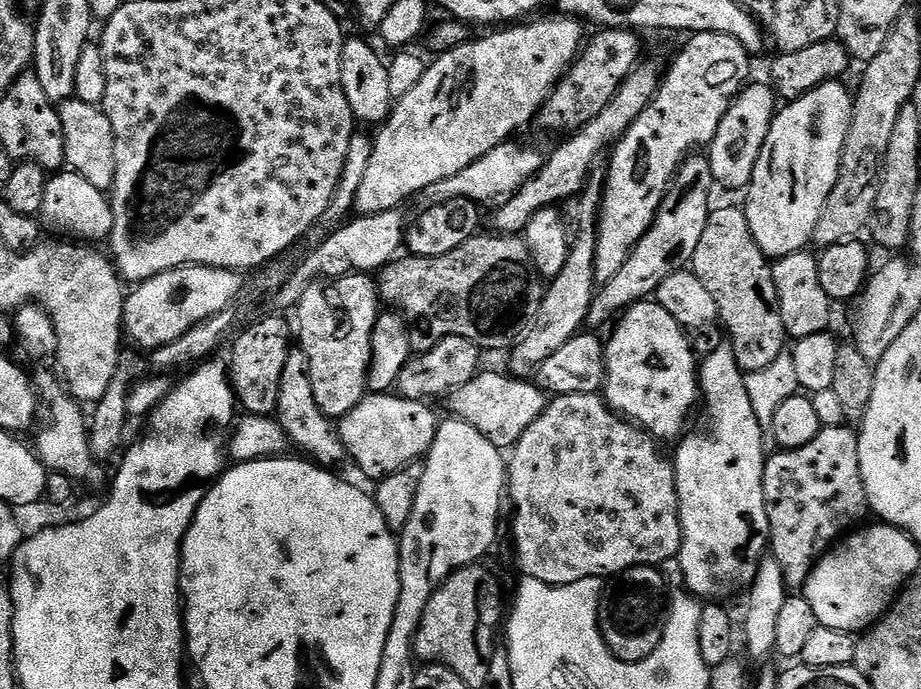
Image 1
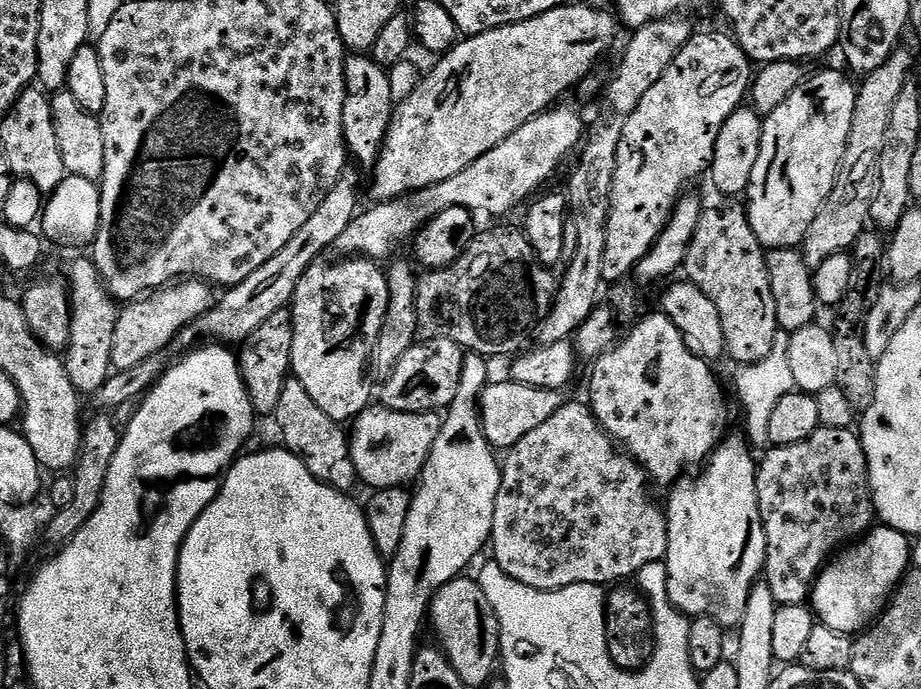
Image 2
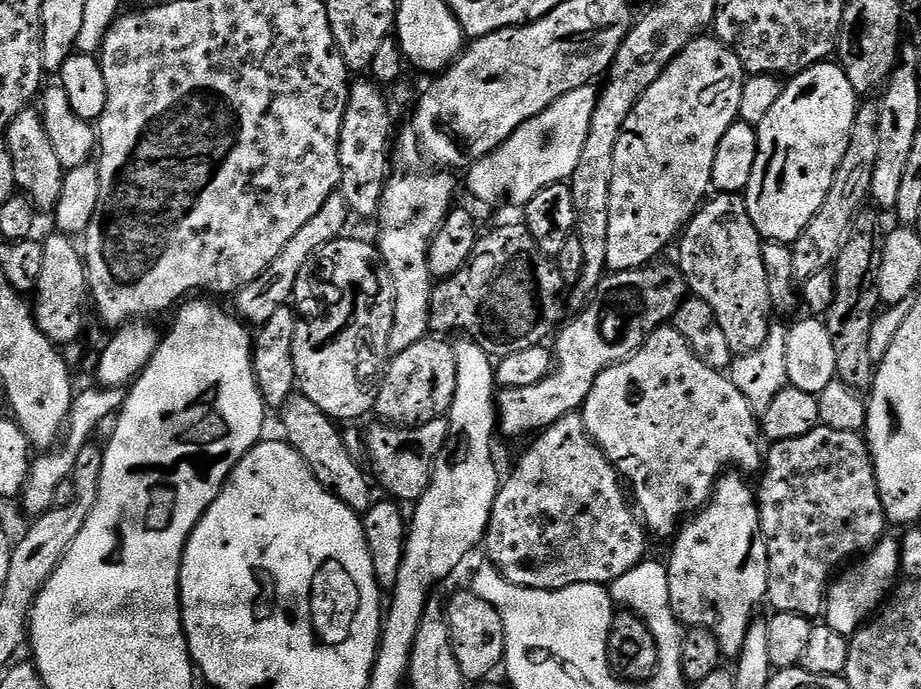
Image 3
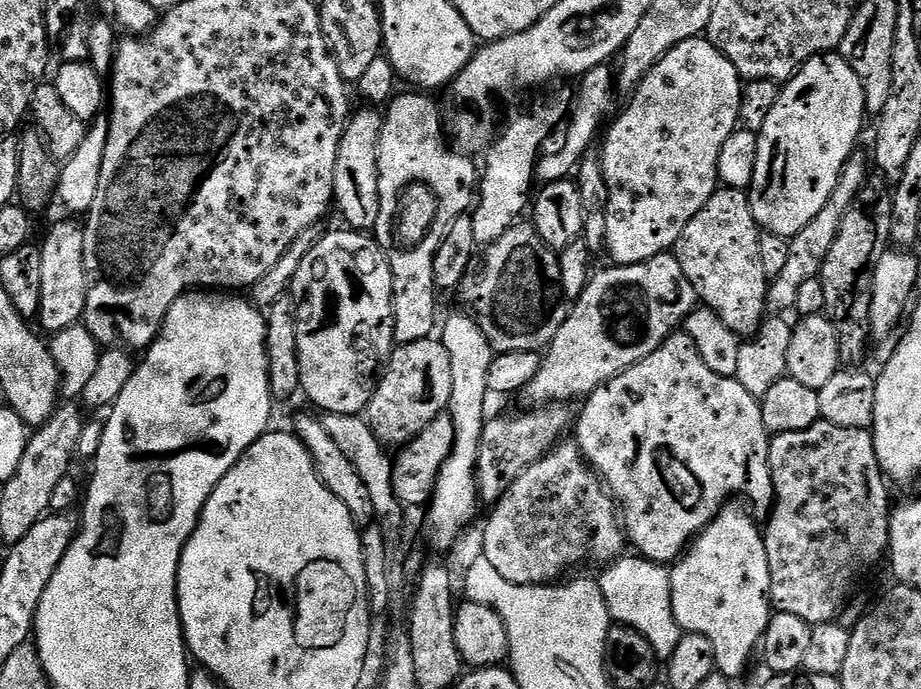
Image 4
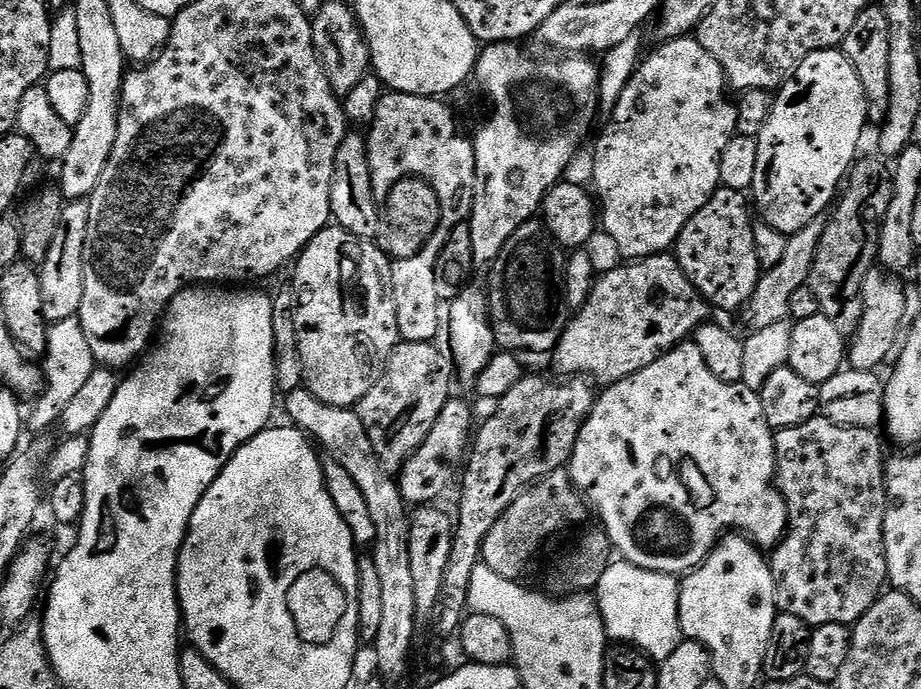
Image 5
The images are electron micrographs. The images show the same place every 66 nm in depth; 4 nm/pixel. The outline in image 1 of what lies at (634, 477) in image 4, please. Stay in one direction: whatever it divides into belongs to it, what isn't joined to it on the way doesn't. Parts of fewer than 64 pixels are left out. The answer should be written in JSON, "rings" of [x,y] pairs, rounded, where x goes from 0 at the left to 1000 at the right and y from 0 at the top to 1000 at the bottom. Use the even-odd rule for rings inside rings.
{"rings":[[[707,434],[686,443],[664,479],[664,489],[656,499],[656,585],[713,640],[737,640],[744,631],[751,591],[761,579],[758,517],[756,522],[747,501],[748,483]]]}

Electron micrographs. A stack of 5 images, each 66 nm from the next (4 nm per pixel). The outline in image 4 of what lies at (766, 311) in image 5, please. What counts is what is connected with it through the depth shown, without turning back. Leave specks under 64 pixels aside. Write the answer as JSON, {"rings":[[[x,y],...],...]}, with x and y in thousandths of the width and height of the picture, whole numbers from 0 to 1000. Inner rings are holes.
{"rings":[[[926,224],[919,235],[914,253],[910,258],[910,270],[906,270],[906,282],[897,293],[897,299],[888,311],[884,311],[879,328],[868,340],[856,348],[856,373],[853,386],[844,401],[837,402],[834,415],[833,451],[838,456],[856,456],[861,451],[866,438],[866,421],[875,409],[889,402],[893,386],[897,380],[897,369],[901,369],[901,357],[906,357],[906,345],[910,343],[910,334],[914,328],[914,316],[919,305],[925,300],[927,287],[935,279],[945,260],[942,238],[934,228],[934,224]]]}

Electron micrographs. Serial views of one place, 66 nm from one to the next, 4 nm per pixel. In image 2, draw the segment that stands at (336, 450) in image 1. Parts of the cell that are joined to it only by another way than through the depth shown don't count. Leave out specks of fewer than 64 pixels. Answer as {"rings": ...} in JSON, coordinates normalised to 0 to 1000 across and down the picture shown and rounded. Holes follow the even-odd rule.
{"rings":[[[315,549],[306,563],[306,578],[302,578],[302,589],[298,599],[298,611],[304,620],[307,649],[317,656],[354,705],[365,708],[375,717],[381,716],[382,707],[388,707],[389,692],[384,682],[384,671],[378,646],[380,633],[375,617],[368,610],[358,607],[332,567],[332,560],[320,549]]]}

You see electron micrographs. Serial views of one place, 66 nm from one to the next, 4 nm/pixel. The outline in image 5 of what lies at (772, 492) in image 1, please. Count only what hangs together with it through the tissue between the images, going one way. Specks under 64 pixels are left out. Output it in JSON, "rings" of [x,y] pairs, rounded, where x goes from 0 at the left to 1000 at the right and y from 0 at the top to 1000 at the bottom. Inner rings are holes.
{"rings":[[[888,601],[883,610],[871,612],[866,618],[846,623],[841,628],[843,705],[853,729],[853,740],[856,742],[855,774],[836,801],[836,817],[843,852],[843,881],[847,888],[862,891],[862,897],[871,897],[871,903],[875,903],[882,911],[898,906],[928,907],[929,901],[936,897],[936,891],[940,891],[940,885],[945,885],[945,880],[949,880],[949,874],[958,864],[964,848],[962,792],[960,791],[960,753],[964,733],[964,710],[960,694],[962,655],[960,656],[960,644],[955,640],[955,630],[950,621],[910,618],[898,610],[893,601]]]}

